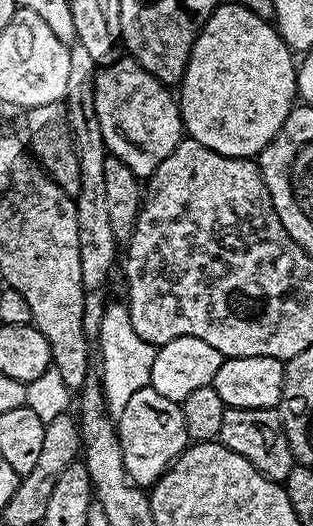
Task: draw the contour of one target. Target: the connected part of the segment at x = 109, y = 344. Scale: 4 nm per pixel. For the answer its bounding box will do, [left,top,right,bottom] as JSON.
[99,304,158,418]

